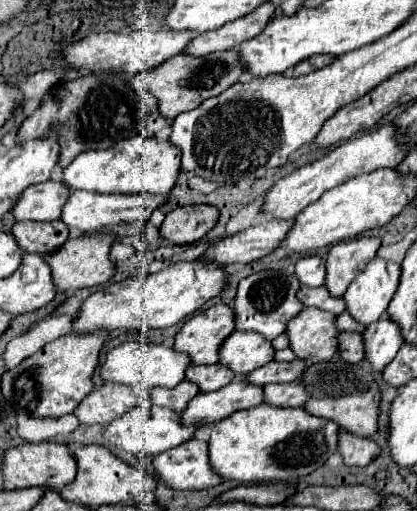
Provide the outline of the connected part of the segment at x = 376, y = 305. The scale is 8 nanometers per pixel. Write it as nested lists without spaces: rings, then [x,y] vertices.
[[[374,258],[370,264],[354,278],[354,282],[344,292],[346,312],[360,324],[368,326],[382,318],[386,312],[400,278],[400,264],[384,258]]]

